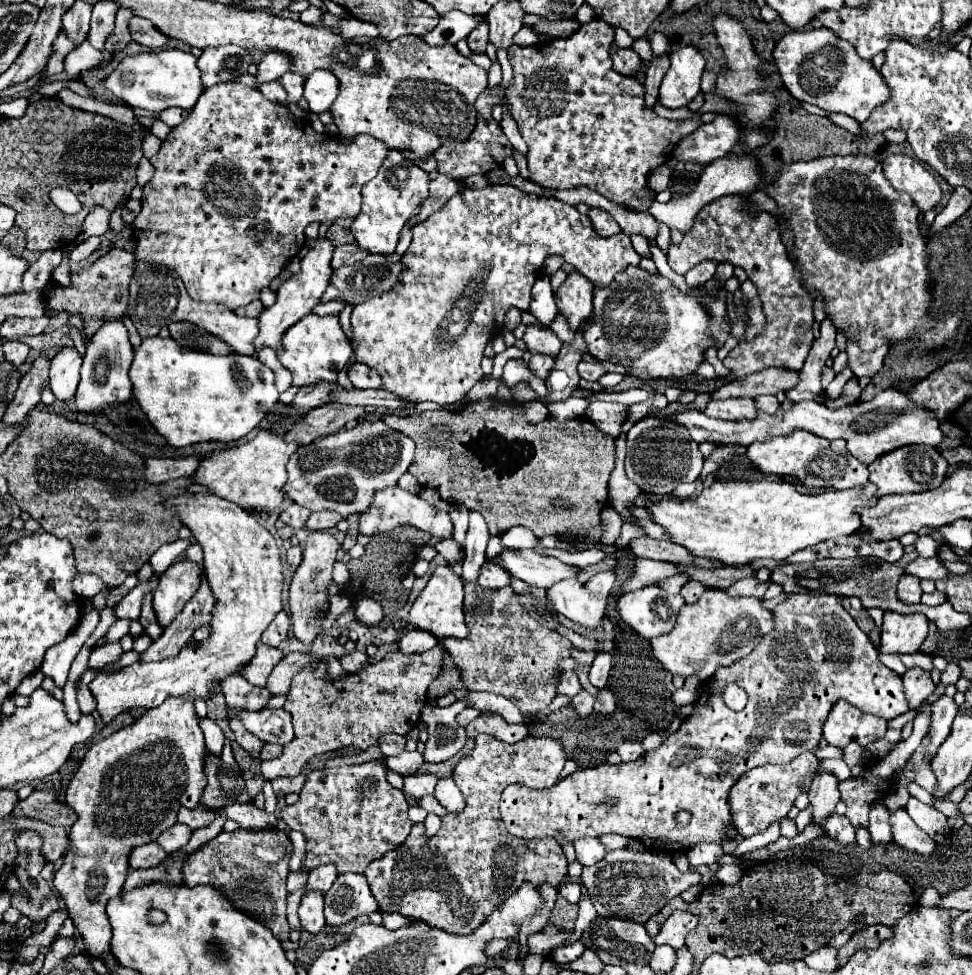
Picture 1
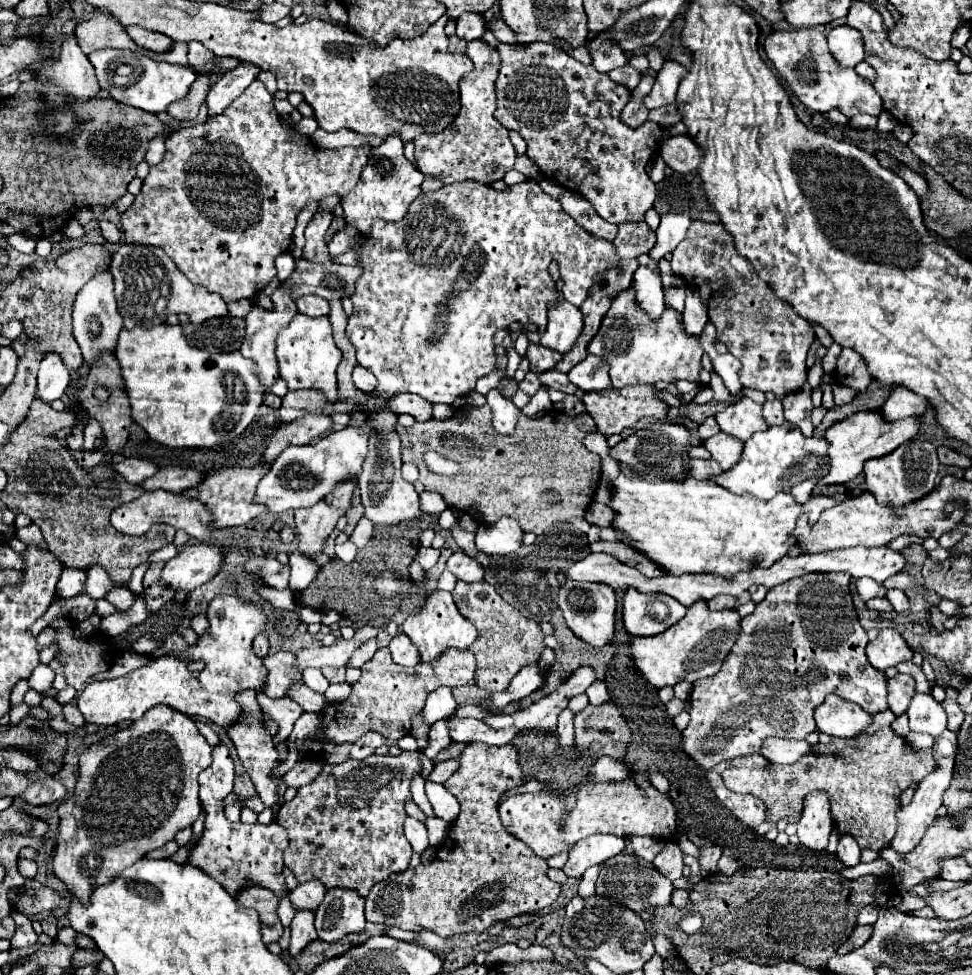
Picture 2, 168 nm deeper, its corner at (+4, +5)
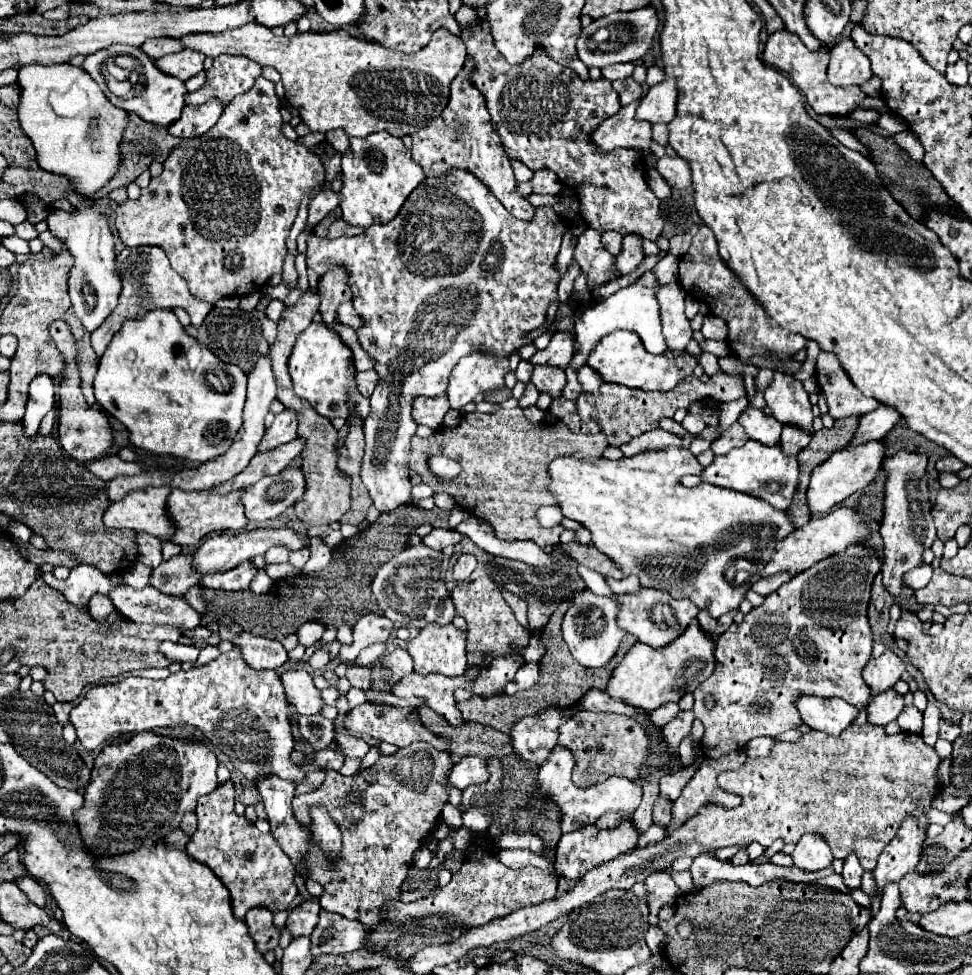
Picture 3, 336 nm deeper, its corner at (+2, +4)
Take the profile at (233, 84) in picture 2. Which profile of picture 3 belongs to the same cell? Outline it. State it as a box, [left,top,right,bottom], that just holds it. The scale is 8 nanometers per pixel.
[169,100,225,138]

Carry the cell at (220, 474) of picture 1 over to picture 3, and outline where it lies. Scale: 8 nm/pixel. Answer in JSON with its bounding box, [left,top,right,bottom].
[167,490,249,546]

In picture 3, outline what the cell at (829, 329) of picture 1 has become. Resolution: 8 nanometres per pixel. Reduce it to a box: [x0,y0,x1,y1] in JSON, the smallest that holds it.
[781,424,811,454]

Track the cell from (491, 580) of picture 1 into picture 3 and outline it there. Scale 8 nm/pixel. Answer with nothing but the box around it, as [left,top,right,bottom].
[453,554,477,582]

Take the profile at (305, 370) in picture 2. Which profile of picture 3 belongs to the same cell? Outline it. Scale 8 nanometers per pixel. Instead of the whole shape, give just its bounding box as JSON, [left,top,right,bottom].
[289,322,369,420]

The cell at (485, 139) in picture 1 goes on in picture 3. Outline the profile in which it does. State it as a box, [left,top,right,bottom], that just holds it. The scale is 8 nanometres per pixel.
[411,56,535,220]

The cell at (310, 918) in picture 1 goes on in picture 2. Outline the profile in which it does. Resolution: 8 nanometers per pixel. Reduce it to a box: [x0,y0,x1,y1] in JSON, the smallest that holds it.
[287,911,317,957]

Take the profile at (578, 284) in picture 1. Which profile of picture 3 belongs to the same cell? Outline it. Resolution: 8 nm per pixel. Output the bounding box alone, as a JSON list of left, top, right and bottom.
[531,332,575,368]

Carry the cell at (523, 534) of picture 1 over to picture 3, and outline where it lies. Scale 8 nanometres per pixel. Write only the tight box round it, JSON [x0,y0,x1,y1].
[423,528,464,550]

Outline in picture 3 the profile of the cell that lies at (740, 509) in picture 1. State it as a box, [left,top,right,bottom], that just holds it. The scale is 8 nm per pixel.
[549,448,795,618]

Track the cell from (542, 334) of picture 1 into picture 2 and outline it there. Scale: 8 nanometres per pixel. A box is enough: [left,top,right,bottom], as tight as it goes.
[527,345,563,375]

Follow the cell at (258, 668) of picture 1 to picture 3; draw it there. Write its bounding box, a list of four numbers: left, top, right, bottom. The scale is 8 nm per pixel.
[281,666,323,714]

